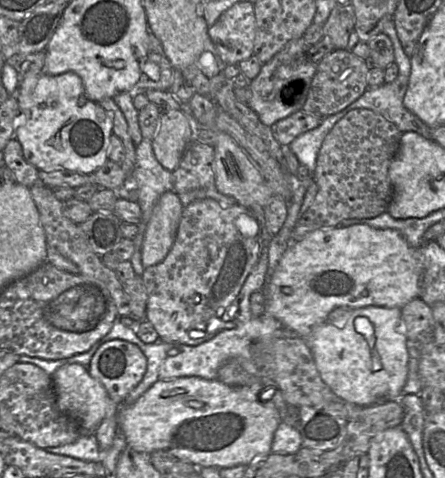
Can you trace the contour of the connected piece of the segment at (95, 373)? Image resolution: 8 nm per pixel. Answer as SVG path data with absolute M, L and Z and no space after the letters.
M115 339L104 343L93 356L90 375L98 380L116 404L123 404L125 398L142 381L148 367L148 360L143 351L126 340Z

